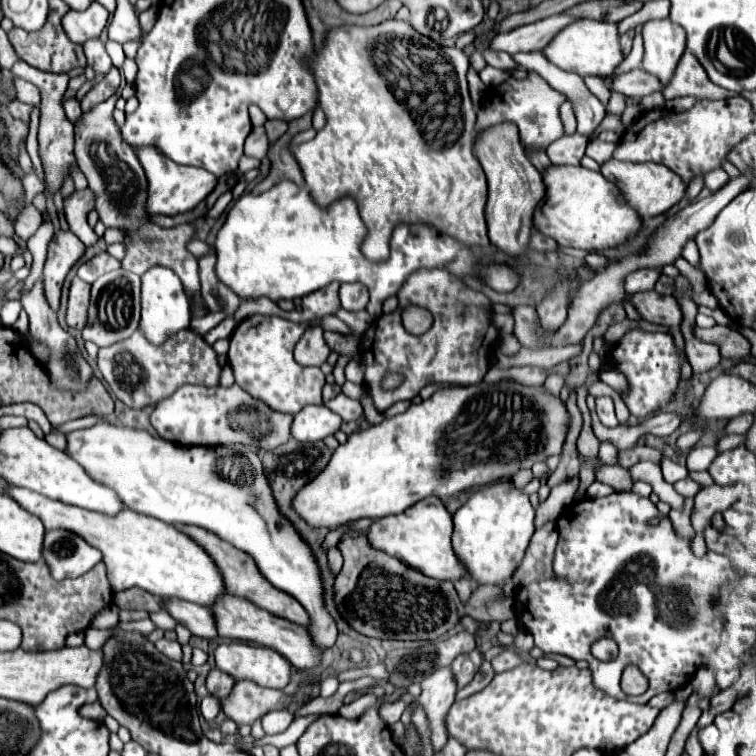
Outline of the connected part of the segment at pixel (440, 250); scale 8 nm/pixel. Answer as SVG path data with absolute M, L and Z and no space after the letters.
M283 180L267 192L261 192L261 194L247 192L233 204L233 208L229 210L227 220L221 226L217 240L215 240L217 276L223 284L227 284L241 298L267 296L273 302L277 302L281 298L287 298L287 300L303 298L303 296L311 294L313 290L321 290L321 288L329 286L331 282L339 282L339 284L361 282L369 288L369 296L371 296L371 300L367 304L367 312L377 320L377 316L381 316L383 302L389 296L397 296L397 292L403 288L403 284L407 282L407 278L411 274L415 274L417 270L433 270L433 268L447 270L447 264L453 262L457 252L465 248L463 242L441 234L431 224L425 224L425 222L403 224L401 222L395 226L395 230L391 234L389 258L373 262L373 260L365 258L365 254L361 252L365 234L367 234L367 228L365 228L363 220L359 218L357 202L351 196L341 196L333 204L319 208L319 204L313 200L313 196L309 194L307 188L301 188L291 180Z

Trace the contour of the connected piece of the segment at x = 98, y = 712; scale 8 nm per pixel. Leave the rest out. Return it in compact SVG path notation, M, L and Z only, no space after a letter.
M99 702L85 704L85 706L79 708L79 712L81 712L81 716L85 716L85 718L93 718L93 720L103 720L103 718L105 718L105 710L101 708Z

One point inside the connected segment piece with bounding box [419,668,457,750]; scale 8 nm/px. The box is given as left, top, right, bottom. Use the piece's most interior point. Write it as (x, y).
(438, 691)

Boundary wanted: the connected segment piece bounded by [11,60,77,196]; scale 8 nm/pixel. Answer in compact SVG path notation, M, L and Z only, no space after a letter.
M17 62L13 64L11 68L11 74L15 78L21 78L21 80L27 80L31 84L35 84L39 90L41 90L41 126L39 126L39 158L43 162L43 170L45 170L45 184L47 184L47 192L45 196L55 196L61 188L63 188L63 182L67 176L71 176L71 168L77 166L77 160L75 160L75 154L73 154L73 124L65 118L65 112L63 112L63 94L67 90L67 82L69 82L69 76L67 74L47 74L47 72L41 72L25 62Z

